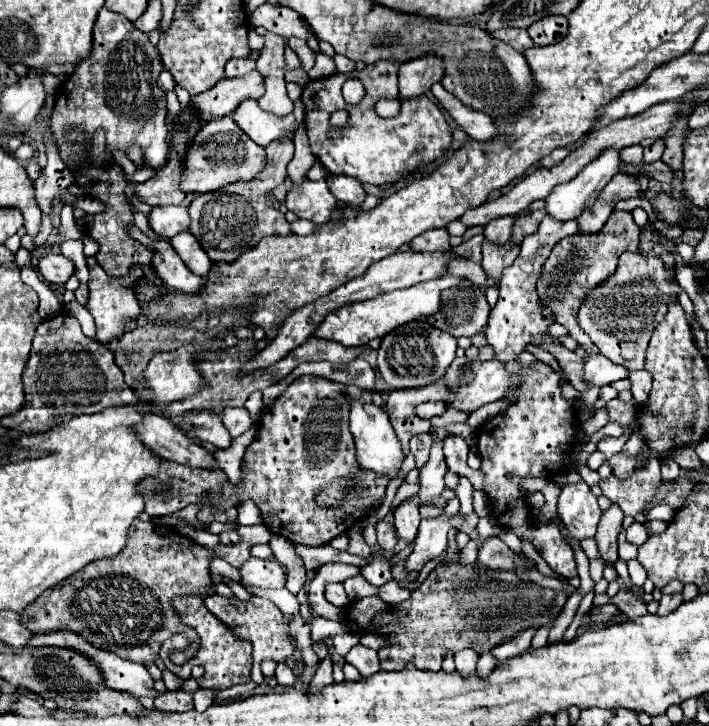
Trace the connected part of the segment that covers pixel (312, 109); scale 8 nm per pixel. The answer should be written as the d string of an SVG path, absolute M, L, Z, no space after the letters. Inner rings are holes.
M378 60L376 64L366 66L362 72L354 70L348 74L334 72L332 76L310 80L302 92L302 102L306 106L306 128L312 152L322 162L322 166L330 174L346 174L350 178L360 180L362 184L394 184L398 180L404 180L412 172L416 172L420 166L426 166L440 156L446 154L446 150L452 144L452 130L440 112L440 108L426 96L414 96L408 100L402 100L402 110L396 118L378 118L374 112L374 104L378 98L398 98L398 68L400 62L396 60ZM348 78L360 78L366 96L358 106L344 104L342 98L342 84ZM336 110L348 110L348 126L342 130L330 128L330 114Z

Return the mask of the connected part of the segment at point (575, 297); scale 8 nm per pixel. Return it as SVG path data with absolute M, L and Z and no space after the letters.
M612 212L606 226L596 234L574 234L570 238L562 238L550 252L544 262L542 274L536 282L536 290L540 302L552 312L554 322L562 324L568 334L578 344L592 344L586 332L578 324L578 308L588 298L588 294L598 288L604 280L608 280L616 272L616 262L622 252L638 252L640 244L640 228L632 220L630 212Z

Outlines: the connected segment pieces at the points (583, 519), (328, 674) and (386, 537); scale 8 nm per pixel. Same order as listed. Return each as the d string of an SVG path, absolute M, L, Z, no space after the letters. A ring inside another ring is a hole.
M586 482L566 484L562 488L558 496L558 516L562 518L572 538L594 538L600 514L602 510L596 502L596 496L590 492L590 486Z
M326 656L322 662L320 662L320 666L318 666L318 672L316 672L316 676L312 678L312 682L310 682L310 690L314 692L314 690L322 690L324 686L328 686L328 684L332 684L334 680L332 680L332 658L330 656Z
M380 520L380 522L376 524L376 530L378 530L378 546L380 546L382 550L392 550L394 544L398 542L392 524L386 524L386 522Z

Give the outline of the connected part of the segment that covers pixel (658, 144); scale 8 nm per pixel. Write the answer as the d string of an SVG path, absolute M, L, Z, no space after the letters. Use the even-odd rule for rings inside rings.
M658 138L658 140L654 140L654 144L652 146L646 146L643 152L643 159L646 164L650 164L650 162L656 162L656 160L660 160L662 158L662 152L664 152L664 138Z

